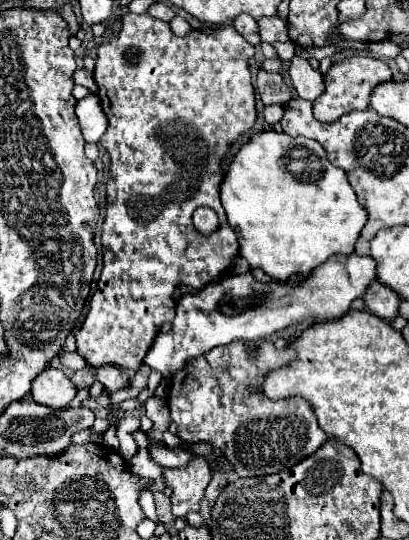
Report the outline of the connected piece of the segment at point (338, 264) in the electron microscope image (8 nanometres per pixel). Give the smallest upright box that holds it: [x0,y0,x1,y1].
[144,254,376,376]

